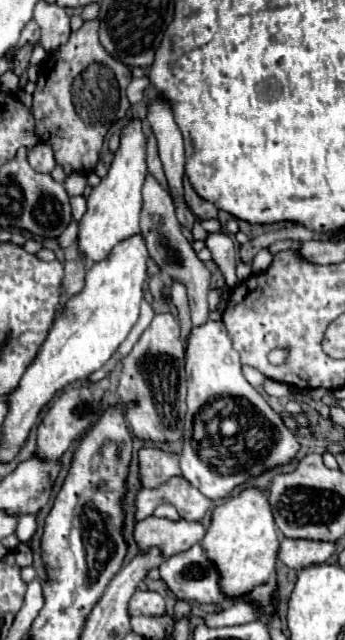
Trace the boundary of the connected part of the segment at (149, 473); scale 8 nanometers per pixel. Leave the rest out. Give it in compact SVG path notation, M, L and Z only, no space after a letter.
M141 449L139 463L143 487L157 487L159 483L165 483L165 479L181 475L179 455L175 453L165 453L161 449Z

